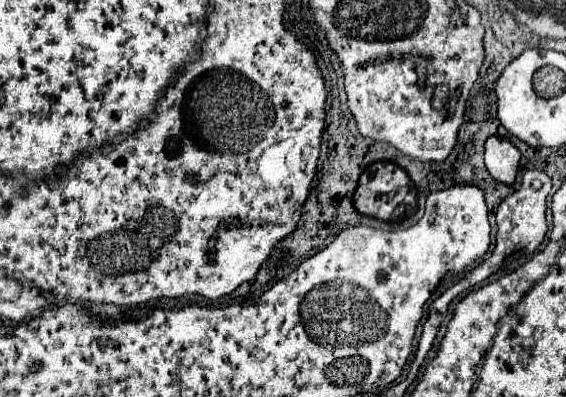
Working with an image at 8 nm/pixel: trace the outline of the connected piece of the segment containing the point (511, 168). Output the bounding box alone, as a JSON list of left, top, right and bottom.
[484,136,520,186]

